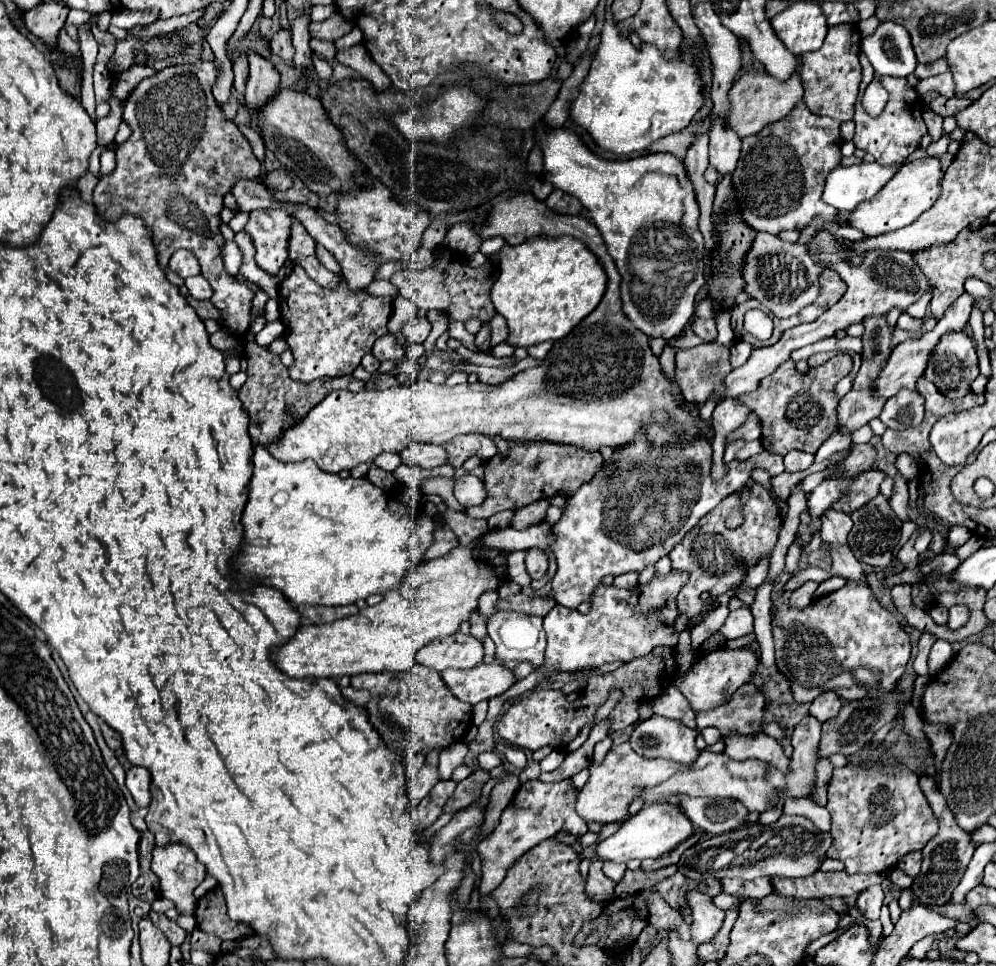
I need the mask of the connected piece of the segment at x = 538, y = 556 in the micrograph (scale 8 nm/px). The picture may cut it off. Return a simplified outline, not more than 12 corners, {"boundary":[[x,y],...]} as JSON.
{"boundary":[[530,550],[526,570],[532,580],[544,578],[548,572],[548,556]]}

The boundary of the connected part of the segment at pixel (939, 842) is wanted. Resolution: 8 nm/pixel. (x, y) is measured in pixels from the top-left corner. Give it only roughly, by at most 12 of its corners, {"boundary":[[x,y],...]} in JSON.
{"boundary":[[920,776],[940,830],[922,848],[912,892],[948,904],[976,850],[934,780]]}

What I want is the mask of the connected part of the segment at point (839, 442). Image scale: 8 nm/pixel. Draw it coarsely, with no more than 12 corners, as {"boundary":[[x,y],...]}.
{"boundary":[[834,432],[816,452],[814,462],[824,462],[834,452],[852,444],[852,432]]}

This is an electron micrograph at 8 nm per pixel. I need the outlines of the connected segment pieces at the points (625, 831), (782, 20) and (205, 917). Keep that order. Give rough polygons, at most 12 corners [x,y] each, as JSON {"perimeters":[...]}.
{"perimeters":[[[656,802],[596,848],[600,860],[660,858],[694,834],[686,810]],[[816,2],[770,20],[796,56],[818,50],[828,24]],[[218,888],[198,900],[194,918],[202,932],[222,940],[252,934],[228,918]]]}

